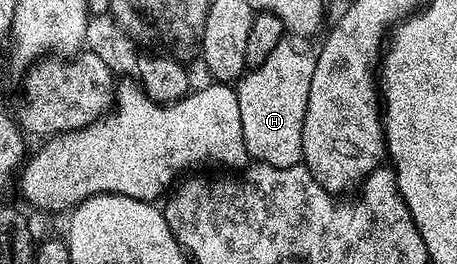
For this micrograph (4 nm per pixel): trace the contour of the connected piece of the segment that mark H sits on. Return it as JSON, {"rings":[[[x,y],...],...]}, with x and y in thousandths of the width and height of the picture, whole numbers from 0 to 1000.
{"rings":[[[621,144],[589,205],[580,235],[556,246],[554,265],[521,307],[514,352],[527,402],[527,492],[536,508],[540,587],[551,610],[608,636],[630,636],[663,602],[663,481],[667,477],[667,402],[676,386],[676,311],[685,311],[689,197],[670,197],[643,148]]]}

